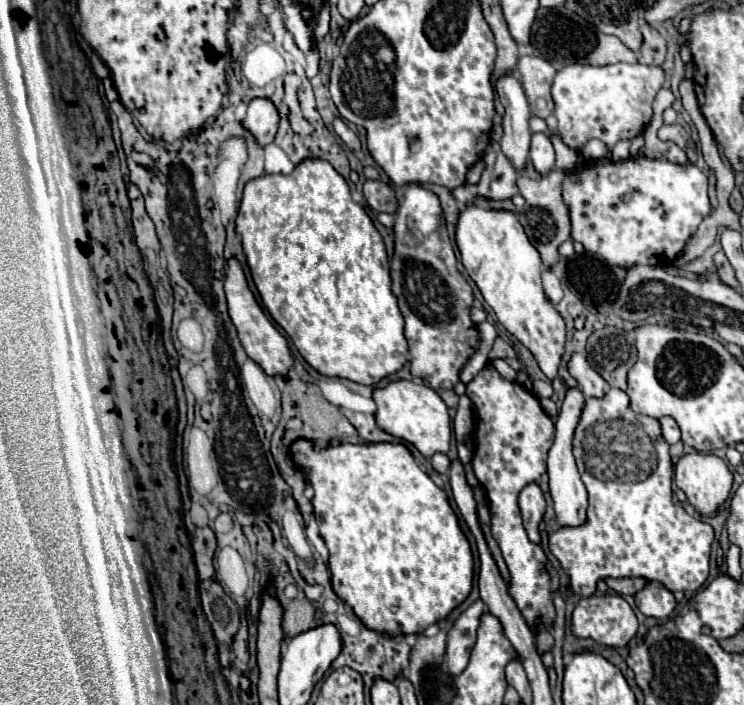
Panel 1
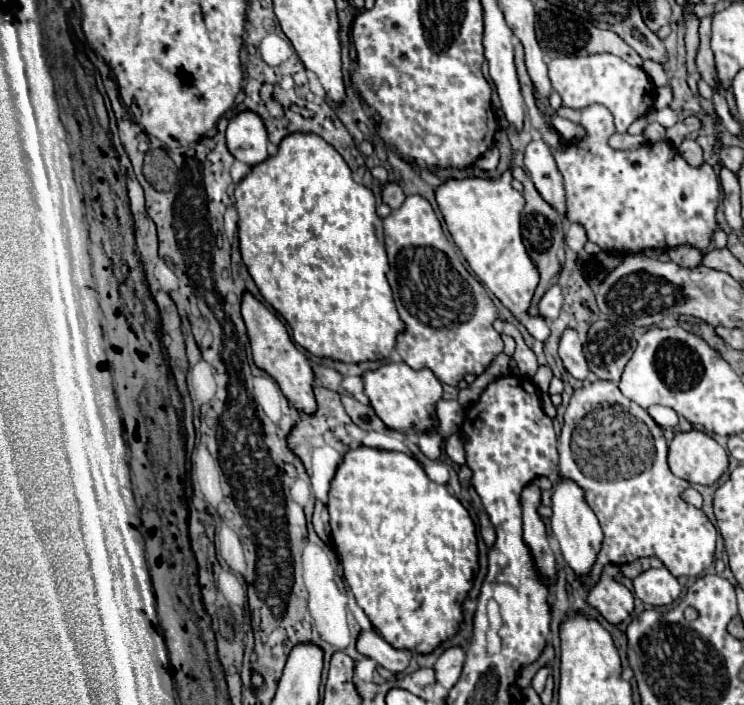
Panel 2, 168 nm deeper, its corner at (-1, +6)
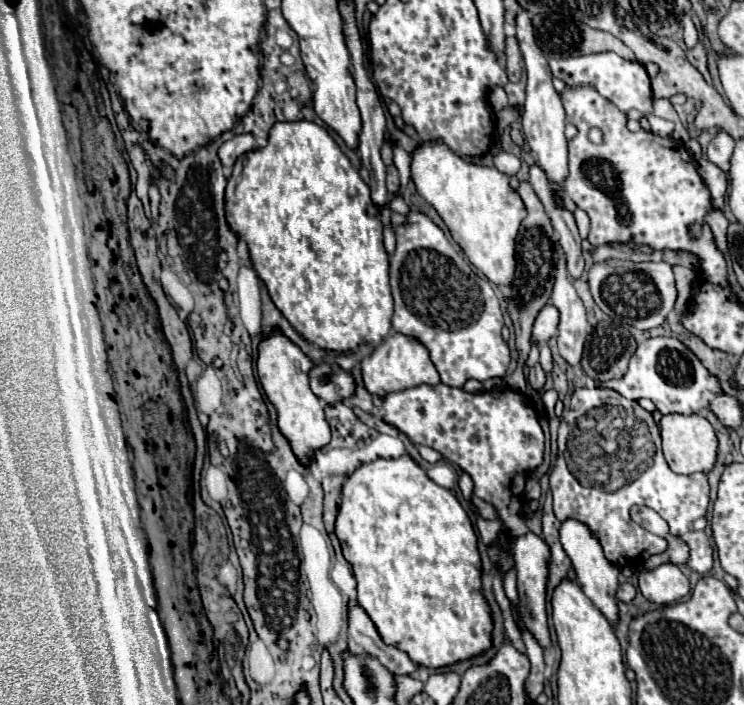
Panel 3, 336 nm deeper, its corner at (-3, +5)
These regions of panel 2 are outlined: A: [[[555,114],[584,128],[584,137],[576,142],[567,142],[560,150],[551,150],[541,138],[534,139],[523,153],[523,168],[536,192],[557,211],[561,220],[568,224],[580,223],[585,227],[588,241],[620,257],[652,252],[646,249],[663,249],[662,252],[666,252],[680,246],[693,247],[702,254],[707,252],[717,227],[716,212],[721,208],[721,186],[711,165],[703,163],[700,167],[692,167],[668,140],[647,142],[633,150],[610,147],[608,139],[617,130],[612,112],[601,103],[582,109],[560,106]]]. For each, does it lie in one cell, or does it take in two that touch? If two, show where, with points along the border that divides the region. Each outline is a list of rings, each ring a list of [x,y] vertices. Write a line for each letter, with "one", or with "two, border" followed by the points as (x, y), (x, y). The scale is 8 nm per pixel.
A: two, border (553, 150), (552, 155), (564, 184), (566, 221)

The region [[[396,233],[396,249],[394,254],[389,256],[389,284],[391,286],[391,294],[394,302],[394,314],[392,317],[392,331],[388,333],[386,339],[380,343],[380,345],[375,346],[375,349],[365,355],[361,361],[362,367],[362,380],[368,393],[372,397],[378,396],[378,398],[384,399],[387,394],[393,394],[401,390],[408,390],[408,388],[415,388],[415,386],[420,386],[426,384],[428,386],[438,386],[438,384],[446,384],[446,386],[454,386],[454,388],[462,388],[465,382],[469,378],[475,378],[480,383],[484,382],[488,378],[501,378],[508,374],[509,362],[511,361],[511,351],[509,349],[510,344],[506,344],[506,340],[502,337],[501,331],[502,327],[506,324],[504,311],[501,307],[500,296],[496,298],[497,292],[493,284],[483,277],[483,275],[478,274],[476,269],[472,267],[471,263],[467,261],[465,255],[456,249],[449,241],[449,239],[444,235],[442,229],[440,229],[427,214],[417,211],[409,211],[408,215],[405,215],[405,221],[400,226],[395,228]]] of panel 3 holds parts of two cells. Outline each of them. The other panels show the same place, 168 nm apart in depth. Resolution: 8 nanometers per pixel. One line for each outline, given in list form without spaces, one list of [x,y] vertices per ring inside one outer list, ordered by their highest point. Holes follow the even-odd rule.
[[[409,211],[409,214],[405,215],[403,224],[395,228],[395,233],[396,249],[394,250],[394,254],[389,256],[389,284],[391,286],[391,294],[394,302],[392,330],[403,336],[408,336],[408,338],[413,338],[417,340],[417,342],[421,342],[422,346],[426,347],[426,350],[429,352],[430,360],[432,360],[434,367],[438,370],[441,384],[461,389],[469,378],[475,378],[477,381],[480,381],[480,383],[488,378],[503,379],[503,377],[508,374],[511,351],[509,349],[510,344],[506,344],[506,340],[504,340],[501,334],[502,327],[506,324],[506,321],[504,311],[501,307],[500,296],[496,298],[496,294],[494,294],[494,291],[497,292],[496,288],[494,288],[493,284],[491,284],[487,278],[476,272],[476,269],[467,261],[465,255],[450,243],[449,239],[444,235],[443,230],[440,229],[427,214]]]
[[[393,330],[388,333],[380,345],[375,346],[369,355],[363,357],[361,367],[362,380],[364,380],[366,390],[372,397],[378,396],[381,399],[386,398],[387,394],[408,390],[408,388],[415,388],[422,384],[432,387],[441,384],[438,370],[430,360],[426,347],[422,346],[421,342]]]

